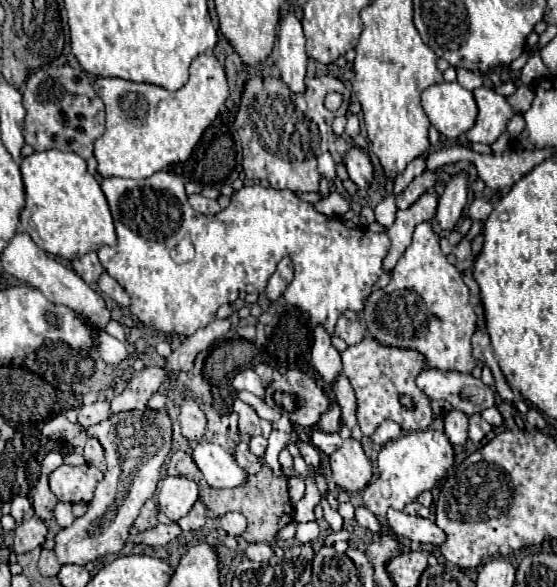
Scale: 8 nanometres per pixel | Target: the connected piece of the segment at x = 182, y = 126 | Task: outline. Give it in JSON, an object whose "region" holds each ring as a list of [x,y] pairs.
{"region":[[[211,53],[193,59],[187,85],[179,91],[167,91],[151,83],[135,83],[117,77],[97,77],[95,91],[105,103],[107,127],[95,141],[97,173],[101,177],[145,179],[173,163],[189,159],[203,131],[215,121],[229,97],[223,65]]]}

